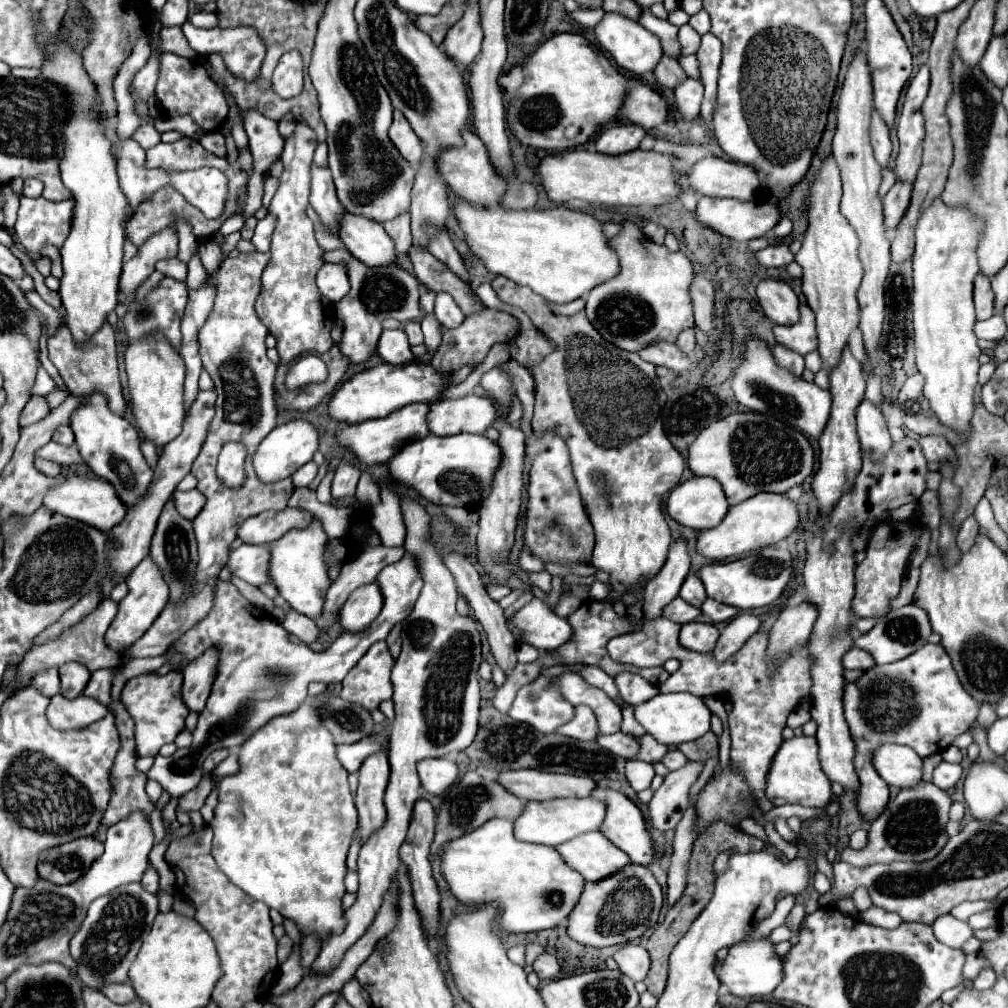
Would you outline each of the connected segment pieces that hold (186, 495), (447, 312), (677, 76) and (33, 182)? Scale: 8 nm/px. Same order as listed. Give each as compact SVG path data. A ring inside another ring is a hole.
M175 490L173 492L173 502L175 502L175 508L177 512L187 518L187 520L193 520L199 510L203 508L205 504L205 498L199 490L189 490L189 492L181 492L181 490Z
M437 294L435 300L435 314L439 318L439 322L443 324L443 328L455 328L465 320L463 310L459 310L459 306L455 304L455 300L449 294Z
M663 54L663 58L659 60L659 64L655 66L653 74L657 76L657 84L661 88L673 90L679 82L683 82L687 78L687 74L683 72L683 68L679 66L679 62L667 54Z
M26 179L24 181L24 196L36 198L41 196L44 185L41 181L36 179ZM40 188L40 193L37 193Z

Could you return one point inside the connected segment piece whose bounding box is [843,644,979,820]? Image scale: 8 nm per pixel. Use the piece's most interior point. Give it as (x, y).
(918, 702)

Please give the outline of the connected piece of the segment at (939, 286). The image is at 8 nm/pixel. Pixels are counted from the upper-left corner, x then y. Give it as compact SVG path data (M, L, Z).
M935 198L933 204L923 210L917 232L915 232L915 252L913 252L913 342L915 342L915 366L925 378L925 398L931 410L937 414L939 422L953 432L967 436L971 432L971 418L975 412L973 390L977 386L979 354L977 338L973 334L975 308L973 308L973 280L979 274L977 262L977 242L983 222L975 218L967 208L951 208Z

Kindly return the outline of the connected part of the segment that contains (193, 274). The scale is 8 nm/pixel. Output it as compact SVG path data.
M195 254L195 256L189 260L187 266L189 266L189 272L187 272L187 280L185 280L185 284L187 284L191 290L201 288L201 286L205 284L205 268L203 268L199 256Z

